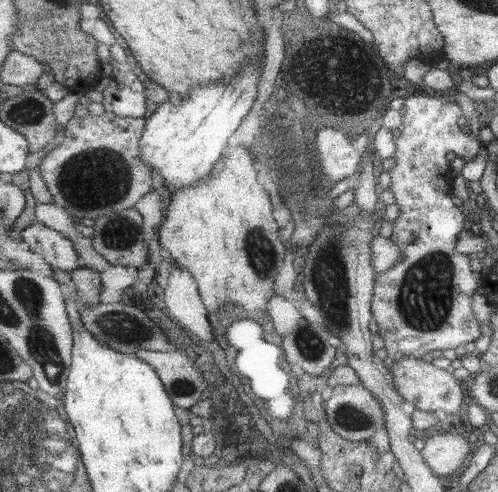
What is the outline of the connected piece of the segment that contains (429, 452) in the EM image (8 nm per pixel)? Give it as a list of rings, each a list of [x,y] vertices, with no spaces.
[[[461,436],[430,438],[422,449],[427,464],[440,476],[456,476],[471,456],[471,444]]]

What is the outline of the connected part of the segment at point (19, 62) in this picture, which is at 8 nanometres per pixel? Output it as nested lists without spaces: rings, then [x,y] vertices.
[[[13,50],[5,61],[1,78],[4,84],[23,88],[36,85],[45,72],[47,68],[34,55]]]

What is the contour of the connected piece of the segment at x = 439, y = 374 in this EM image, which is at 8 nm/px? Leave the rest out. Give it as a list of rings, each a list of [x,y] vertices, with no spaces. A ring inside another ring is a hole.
[[[406,356],[403,361],[391,364],[391,374],[394,376],[398,391],[405,401],[424,409],[425,412],[443,411],[448,414],[459,414],[462,408],[467,408],[468,395],[463,390],[463,381],[457,380],[453,373],[440,370],[421,358]]]

